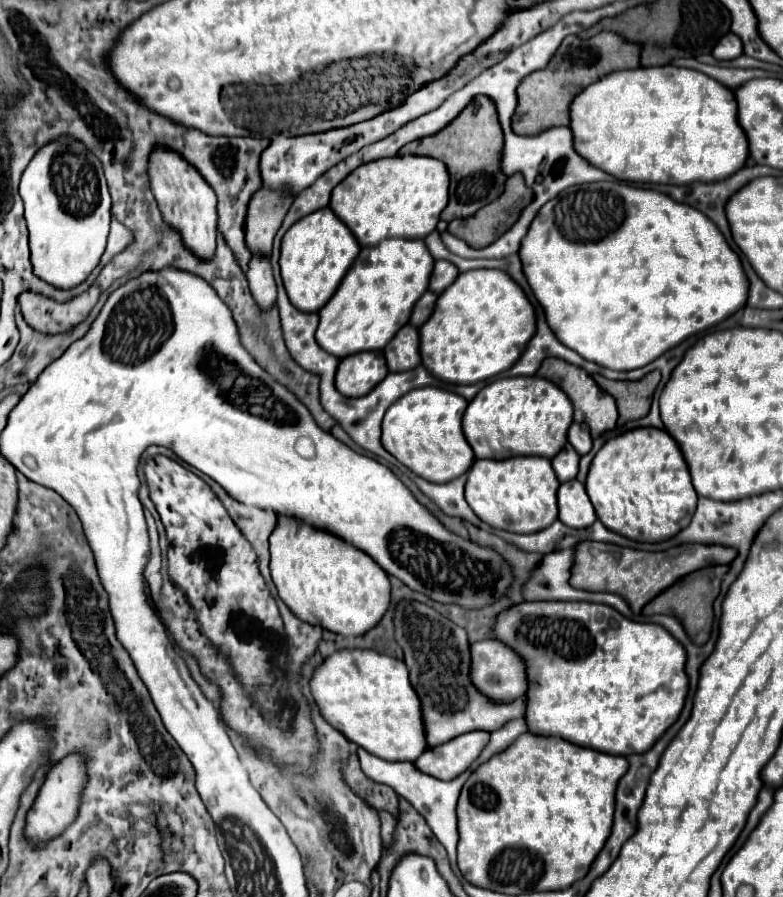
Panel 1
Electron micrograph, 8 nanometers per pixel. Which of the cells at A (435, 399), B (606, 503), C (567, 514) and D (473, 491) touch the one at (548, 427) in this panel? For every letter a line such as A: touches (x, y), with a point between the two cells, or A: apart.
A: touches (464, 433)
B: apart
C: apart
D: touches (495, 458)

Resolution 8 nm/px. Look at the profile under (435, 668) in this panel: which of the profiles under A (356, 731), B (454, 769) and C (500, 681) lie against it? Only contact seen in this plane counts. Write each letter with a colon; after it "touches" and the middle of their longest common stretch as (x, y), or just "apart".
A: touches (419, 701)
B: touches (458, 735)
C: touches (479, 687)

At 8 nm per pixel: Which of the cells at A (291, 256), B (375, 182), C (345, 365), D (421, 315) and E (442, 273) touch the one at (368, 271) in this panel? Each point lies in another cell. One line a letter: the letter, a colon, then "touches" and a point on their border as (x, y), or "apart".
A: touches (341, 280)
B: touches (393, 238)
C: touches (361, 351)
D: touches (414, 305)
E: touches (430, 274)

